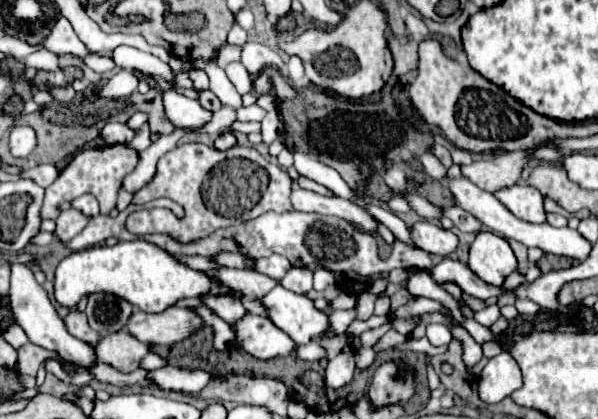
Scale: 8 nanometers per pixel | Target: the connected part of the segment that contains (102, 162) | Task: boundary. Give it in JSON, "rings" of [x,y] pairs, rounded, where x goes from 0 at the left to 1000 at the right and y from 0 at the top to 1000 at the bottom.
{"rings":[[[187,346],[177,356],[140,356],[134,360],[114,394],[110,403],[97,418],[97,427],[77,451],[74,470],[74,494],[70,494],[70,523],[94,523],[100,513],[100,484],[120,480],[140,461],[161,465],[167,480],[167,508],[181,513],[194,494],[194,465],[204,442],[204,427],[227,399],[231,370],[211,346]]]}

